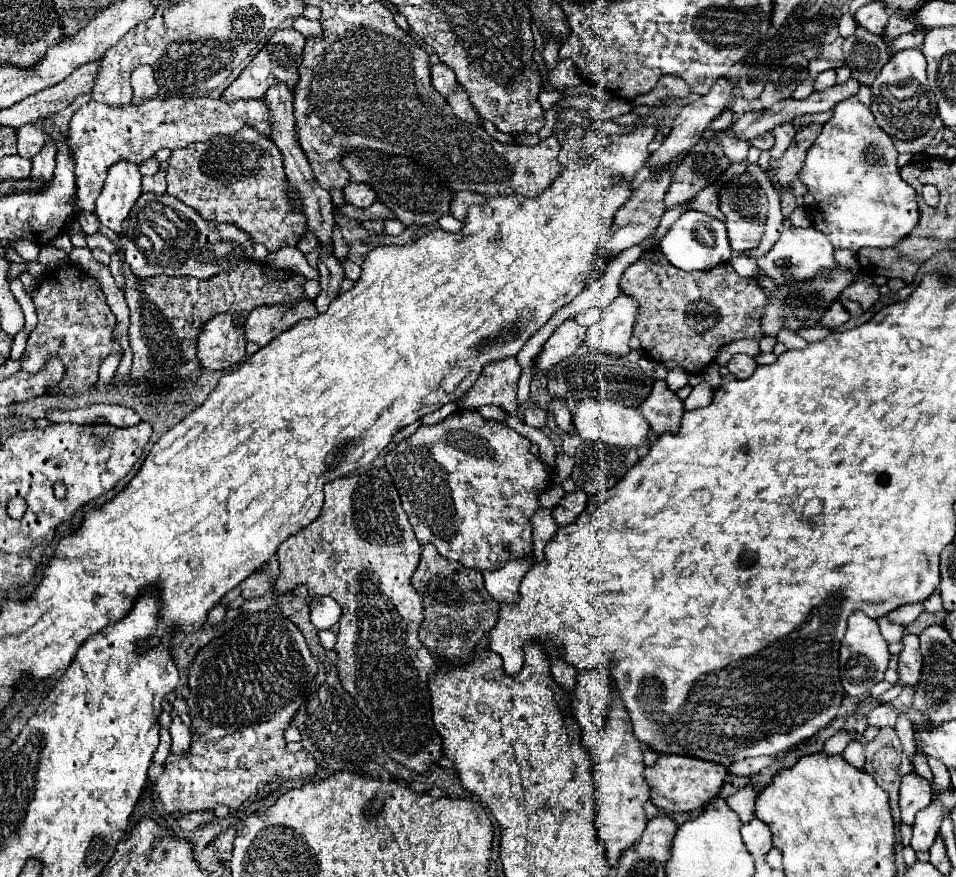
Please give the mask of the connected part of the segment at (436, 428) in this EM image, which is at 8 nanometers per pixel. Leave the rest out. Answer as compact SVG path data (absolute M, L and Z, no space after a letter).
M456 410L454 414L450 414L448 418L444 418L442 422L438 424L432 424L432 426L420 426L412 436L408 436L406 440L394 444L386 456L386 470L390 472L392 480L394 480L394 486L398 488L400 492L400 498L402 498L402 508L406 510L406 514L410 516L410 524L416 532L416 538L426 544L434 544L440 552L440 556L446 556L448 560L454 560L458 564L464 564L466 568L476 568L476 570L496 570L500 566L504 566L506 562L514 560L514 558L526 558L532 554L532 524L530 524L530 518L532 514L540 508L538 504L538 496L550 486L552 482L552 470L546 468L538 456L530 454L530 440L520 436L516 430L512 430L510 426L506 426L504 422L494 422L494 420L484 420L478 410Z

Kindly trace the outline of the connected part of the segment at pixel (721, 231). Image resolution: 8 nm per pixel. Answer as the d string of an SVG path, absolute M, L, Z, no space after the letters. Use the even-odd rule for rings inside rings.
M696 210L680 214L680 218L662 236L658 250L664 252L668 262L672 262L676 268L686 270L686 272L692 272L692 270L704 272L704 270L714 268L716 264L724 264L732 258L732 248L728 244L724 222L720 222L708 214L696 212Z

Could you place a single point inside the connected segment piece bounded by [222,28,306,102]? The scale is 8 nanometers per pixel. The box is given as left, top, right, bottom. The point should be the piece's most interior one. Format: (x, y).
(278, 61)

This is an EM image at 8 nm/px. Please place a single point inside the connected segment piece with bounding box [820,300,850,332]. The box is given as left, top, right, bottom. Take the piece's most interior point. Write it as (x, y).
(835, 316)

